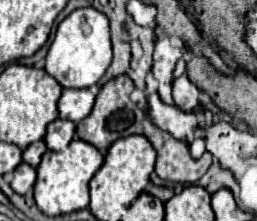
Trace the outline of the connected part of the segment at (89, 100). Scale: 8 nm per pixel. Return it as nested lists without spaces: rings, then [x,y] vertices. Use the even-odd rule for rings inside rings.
[[[64,89],[58,101],[60,119],[70,119],[74,123],[88,117],[94,105],[94,93],[90,89]]]

